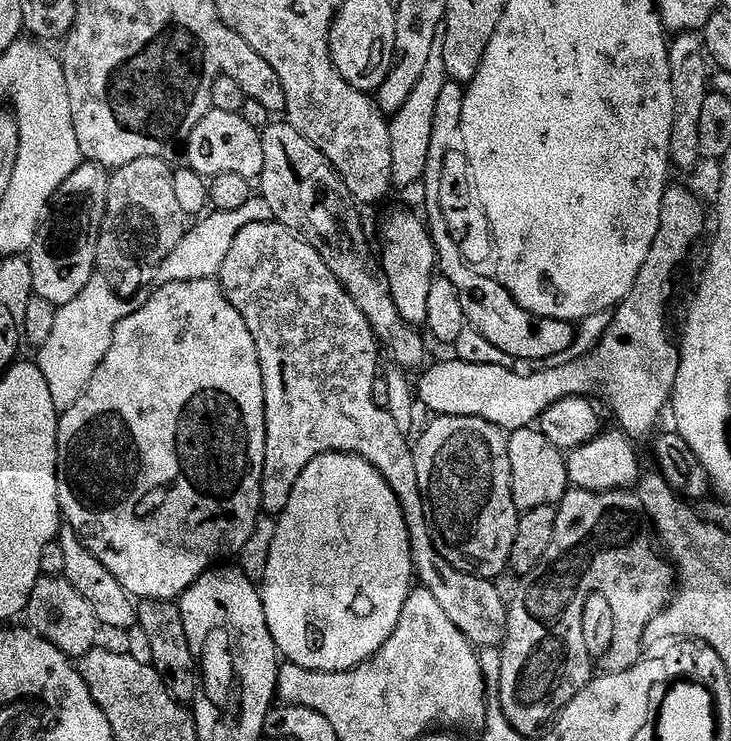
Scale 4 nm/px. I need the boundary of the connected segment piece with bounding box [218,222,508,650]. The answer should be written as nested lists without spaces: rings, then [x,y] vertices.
[[[275,222],[248,225],[234,238],[234,244],[230,248],[230,252],[227,254],[226,260],[222,262],[218,283],[220,289],[226,294],[228,301],[234,306],[234,310],[238,310],[238,314],[242,314],[242,318],[254,338],[254,346],[258,350],[258,362],[262,366],[264,421],[266,422],[266,454],[264,455],[262,482],[260,483],[261,509],[268,514],[279,514],[283,512],[284,507],[290,502],[290,494],[294,490],[294,486],[298,482],[302,470],[306,470],[306,466],[310,466],[310,462],[314,462],[314,458],[324,456],[327,452],[346,452],[353,456],[361,456],[363,460],[370,462],[382,473],[390,486],[390,490],[394,490],[394,494],[402,506],[404,521],[408,527],[410,546],[412,547],[412,567],[415,575],[418,577],[419,583],[426,590],[430,590],[430,594],[434,594],[434,599],[440,603],[442,610],[446,610],[446,615],[449,616],[450,622],[454,622],[454,626],[458,626],[458,630],[462,630],[462,634],[473,646],[480,650],[483,650],[483,648],[499,649],[501,645],[503,645],[504,635],[508,629],[508,604],[506,603],[506,596],[503,596],[503,594],[495,588],[497,585],[493,583],[493,581],[483,580],[480,576],[471,576],[465,572],[459,572],[457,568],[450,566],[450,562],[446,562],[446,558],[442,558],[442,554],[438,554],[438,550],[432,541],[432,536],[428,532],[428,515],[424,512],[422,494],[418,490],[418,470],[416,469],[416,457],[414,455],[413,445],[410,443],[410,440],[408,444],[409,437],[405,432],[398,430],[398,422],[394,422],[394,418],[388,413],[387,407],[380,405],[379,408],[379,406],[376,405],[376,359],[382,356],[382,349],[374,334],[374,330],[370,326],[370,322],[366,318],[366,314],[362,314],[362,310],[358,310],[354,298],[350,298],[350,294],[346,294],[342,282],[338,282],[338,278],[334,278],[330,266],[326,266],[326,262],[322,262],[318,250],[311,248],[306,241],[300,239],[300,237],[297,236],[296,233],[291,232],[289,228],[284,228]]]

